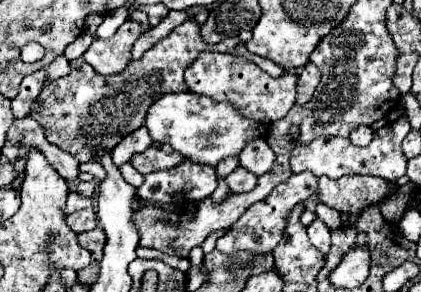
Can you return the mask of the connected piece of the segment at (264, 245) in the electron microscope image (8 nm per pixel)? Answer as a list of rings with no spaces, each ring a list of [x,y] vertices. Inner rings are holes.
[[[299,172],[299,174],[291,174],[285,182],[281,182],[279,186],[275,186],[275,190],[263,200],[263,202],[257,202],[255,206],[251,206],[233,226],[231,230],[221,236],[217,240],[217,250],[223,252],[223,254],[233,254],[237,250],[249,250],[253,254],[267,254],[271,252],[283,232],[285,232],[285,220],[289,218],[289,212],[293,210],[293,206],[297,206],[299,202],[305,202],[315,190],[317,190],[317,176],[313,172]]]

